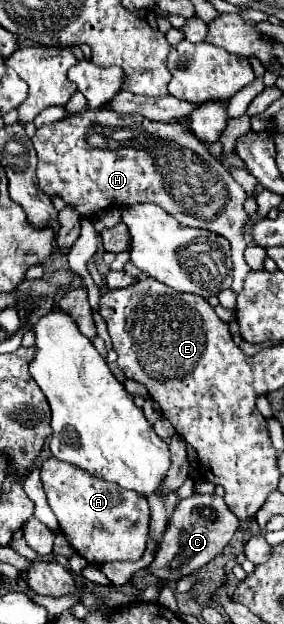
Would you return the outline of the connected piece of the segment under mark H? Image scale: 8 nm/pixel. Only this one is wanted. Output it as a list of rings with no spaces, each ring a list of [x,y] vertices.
[[[84,110],[64,120],[38,128],[36,134],[32,136],[32,146],[38,154],[40,188],[52,198],[56,196],[64,198],[64,202],[76,208],[80,216],[92,218],[94,214],[98,214],[100,210],[108,210],[110,206],[118,208],[140,202],[152,202],[162,206],[184,226],[204,228],[224,236],[232,246],[232,290],[236,294],[240,292],[242,280],[250,272],[250,266],[244,259],[244,248],[246,248],[244,230],[246,224],[250,222],[250,216],[244,212],[244,202],[248,194],[190,130],[184,130],[184,126],[180,124],[154,122],[138,114],[122,116],[112,110]]]

